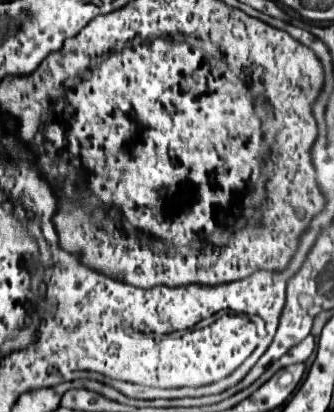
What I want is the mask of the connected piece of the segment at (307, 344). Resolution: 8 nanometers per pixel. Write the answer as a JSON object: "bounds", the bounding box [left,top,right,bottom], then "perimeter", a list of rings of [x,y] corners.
{"bounds":[267,336,315,376],"perimeter":[[[307,336],[301,344],[297,344],[295,348],[291,348],[291,352],[287,352],[287,356],[279,358],[279,360],[277,360],[275,364],[271,364],[271,368],[267,368],[267,370],[271,370],[271,376],[273,376],[277,370],[281,370],[281,368],[285,368],[285,366],[305,362],[305,360],[313,354],[313,348],[315,348],[313,336]]]}

